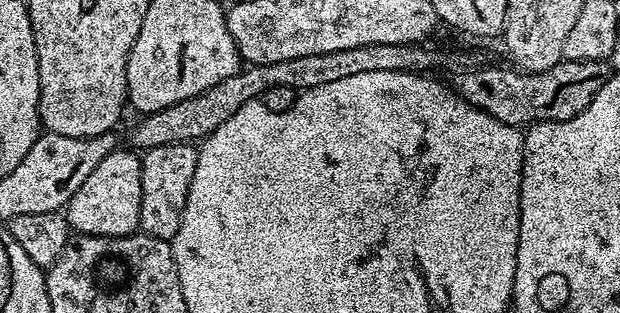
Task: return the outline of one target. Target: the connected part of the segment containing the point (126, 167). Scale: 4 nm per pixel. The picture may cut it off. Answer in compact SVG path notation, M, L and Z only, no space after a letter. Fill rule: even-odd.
M117 149L102 157L102 162L86 181L82 189L70 197L66 208L69 228L81 235L122 237L140 231L140 206L142 205L141 156L132 149Z

